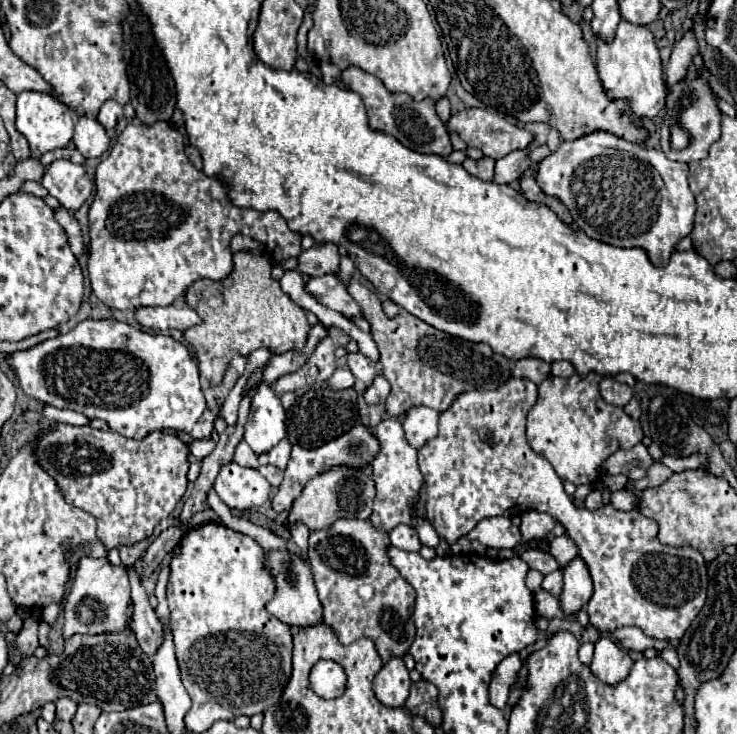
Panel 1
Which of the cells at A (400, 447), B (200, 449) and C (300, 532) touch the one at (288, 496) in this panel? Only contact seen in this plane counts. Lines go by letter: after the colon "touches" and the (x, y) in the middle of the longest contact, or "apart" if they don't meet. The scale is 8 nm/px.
A: touches (379, 448)
B: apart
C: apart

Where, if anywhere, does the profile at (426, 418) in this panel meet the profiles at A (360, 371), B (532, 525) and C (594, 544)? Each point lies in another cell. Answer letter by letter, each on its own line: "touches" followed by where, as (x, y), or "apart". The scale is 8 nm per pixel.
A: apart
B: apart
C: touches (435, 436)

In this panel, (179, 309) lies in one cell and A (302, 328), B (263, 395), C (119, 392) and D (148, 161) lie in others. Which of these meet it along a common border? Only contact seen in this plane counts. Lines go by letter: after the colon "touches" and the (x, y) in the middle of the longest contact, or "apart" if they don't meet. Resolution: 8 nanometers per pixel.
A: touches (195, 311)
B: apart
C: touches (155, 331)
D: touches (160, 306)

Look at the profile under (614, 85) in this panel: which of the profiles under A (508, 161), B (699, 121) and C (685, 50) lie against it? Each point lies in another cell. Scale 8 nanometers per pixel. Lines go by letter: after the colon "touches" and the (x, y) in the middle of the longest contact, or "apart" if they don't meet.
A: apart
B: touches (664, 100)
C: touches (664, 79)

